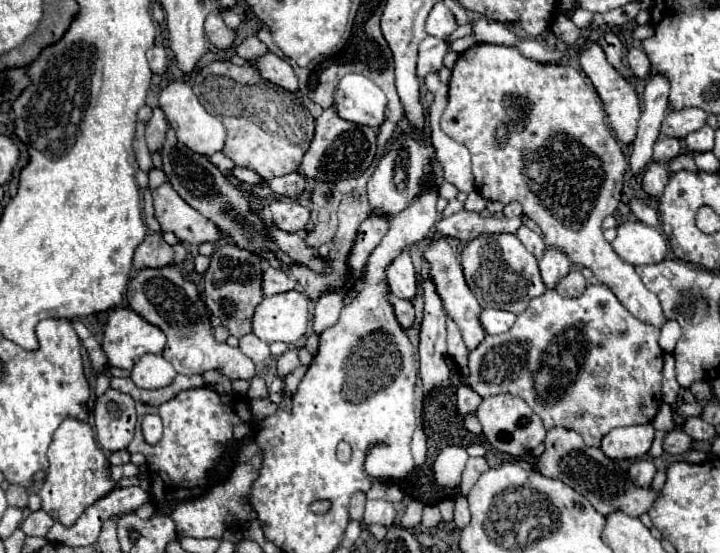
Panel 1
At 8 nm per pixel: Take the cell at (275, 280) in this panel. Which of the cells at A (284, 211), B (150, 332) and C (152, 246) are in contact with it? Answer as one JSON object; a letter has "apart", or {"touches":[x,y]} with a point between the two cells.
{"A":"apart","B":"apart","C":"apart"}

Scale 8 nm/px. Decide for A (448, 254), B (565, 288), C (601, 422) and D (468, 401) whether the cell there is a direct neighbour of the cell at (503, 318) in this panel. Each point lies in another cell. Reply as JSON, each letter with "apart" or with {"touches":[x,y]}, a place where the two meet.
{"A":{"touches":[480,322]},"B":"apart","C":{"touches":[505,331]},"D":"apart"}

